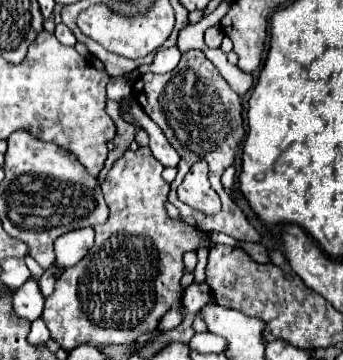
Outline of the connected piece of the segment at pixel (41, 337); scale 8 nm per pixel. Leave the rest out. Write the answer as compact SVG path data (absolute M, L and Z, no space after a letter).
M44 320L32 322L32 332L30 332L28 340L30 340L30 344L44 344L50 340L50 332L48 332Z

